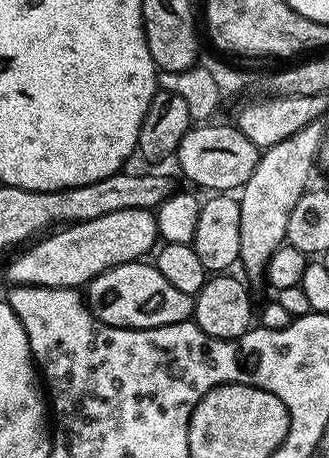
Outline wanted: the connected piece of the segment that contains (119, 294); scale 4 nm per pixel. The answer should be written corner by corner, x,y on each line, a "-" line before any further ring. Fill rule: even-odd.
150,261
116,265
100,273
85,288
84,299
94,318
113,327
156,329
164,325
182,325
194,318
194,296
180,293

